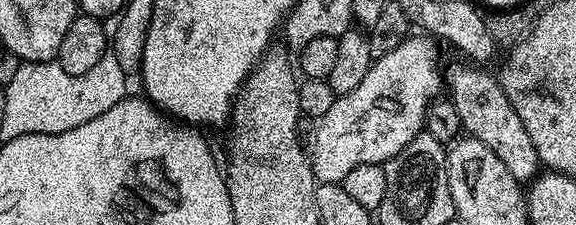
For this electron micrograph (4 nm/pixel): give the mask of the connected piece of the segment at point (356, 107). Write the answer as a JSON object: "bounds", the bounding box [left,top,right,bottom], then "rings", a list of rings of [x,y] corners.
{"bounds":[320,35,444,183],"rings":[[[410,35],[406,41],[400,43],[398,49],[391,51],[388,55],[377,58],[372,66],[372,79],[368,79],[364,83],[360,83],[357,94],[349,98],[350,105],[346,105],[342,109],[342,125],[338,125],[334,129],[334,133],[338,137],[326,137],[322,141],[322,169],[320,165],[320,177],[326,183],[340,183],[344,179],[344,175],[348,175],[348,171],[352,171],[352,167],[362,165],[363,163],[385,163],[391,161],[397,153],[404,151],[404,147],[408,147],[408,143],[412,143],[412,139],[417,137],[419,133],[423,132],[428,106],[439,96],[438,85],[443,84],[444,77],[440,72],[440,65],[438,69],[438,53],[434,50],[435,42],[426,35]]]}

